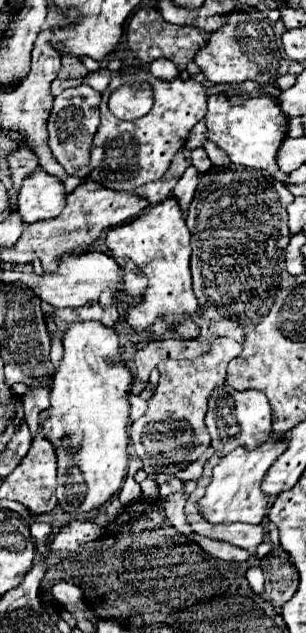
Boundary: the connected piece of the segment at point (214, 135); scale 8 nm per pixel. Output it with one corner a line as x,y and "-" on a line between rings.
225,92
213,94
207,98
205,122
207,122
207,138
213,140
229,156
233,164
263,168
269,170
271,174
279,170
277,150
289,132
289,118
283,114
275,98
259,94
235,104

